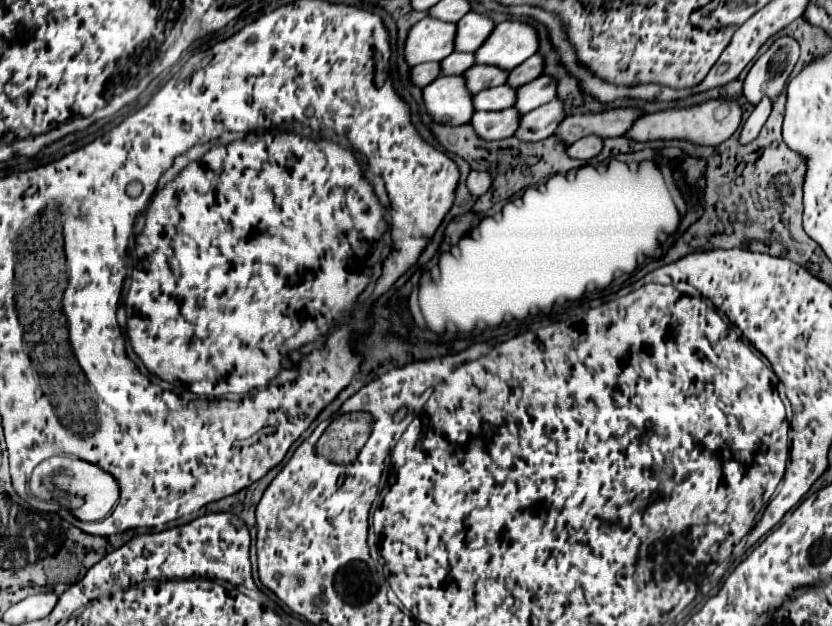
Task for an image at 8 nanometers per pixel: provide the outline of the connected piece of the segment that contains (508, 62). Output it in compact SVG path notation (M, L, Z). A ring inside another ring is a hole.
M505 20L495 26L493 34L475 52L477 64L495 64L513 70L539 50L539 34L527 22Z

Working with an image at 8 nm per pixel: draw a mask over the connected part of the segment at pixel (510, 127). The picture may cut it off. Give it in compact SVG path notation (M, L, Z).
M515 108L499 110L499 112L475 112L471 126L485 140L501 140L515 134L519 128L521 114Z

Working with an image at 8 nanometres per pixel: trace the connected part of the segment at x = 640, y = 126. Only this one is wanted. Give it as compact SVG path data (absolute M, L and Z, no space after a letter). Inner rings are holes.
M707 100L703 104L693 104L693 106L687 106L687 108L669 108L669 110L661 110L661 112L655 112L655 114L647 114L643 118L639 118L635 122L635 126L625 134L633 140L639 140L639 142L645 142L645 140L657 140L657 138L663 138L663 140L675 140L675 138L685 138L685 140L691 140L695 144L701 144L701 146L719 146L721 142L725 142L731 134L737 132L737 128L741 126L741 106L737 102L731 102L731 100ZM723 104L723 116L719 116L719 108Z

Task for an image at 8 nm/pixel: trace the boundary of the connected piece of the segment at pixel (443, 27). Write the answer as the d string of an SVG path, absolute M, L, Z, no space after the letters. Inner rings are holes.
M423 18L407 36L405 58L409 66L423 62L441 62L455 50L455 24L437 18Z

